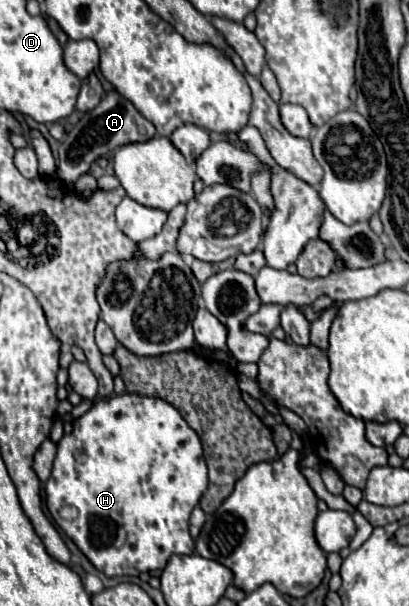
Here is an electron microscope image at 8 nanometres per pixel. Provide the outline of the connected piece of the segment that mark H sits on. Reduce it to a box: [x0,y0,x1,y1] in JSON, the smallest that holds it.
[44,393,208,577]

